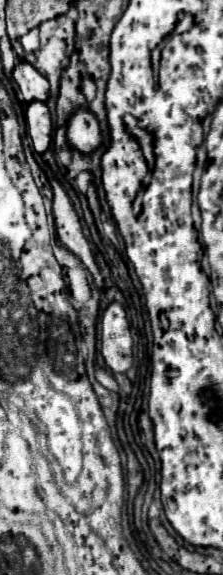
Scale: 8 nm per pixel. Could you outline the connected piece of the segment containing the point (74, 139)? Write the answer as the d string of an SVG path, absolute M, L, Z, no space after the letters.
M77 109L67 125L67 139L71 147L75 147L81 153L91 153L99 147L101 135L99 135L99 123L95 115L89 109Z

